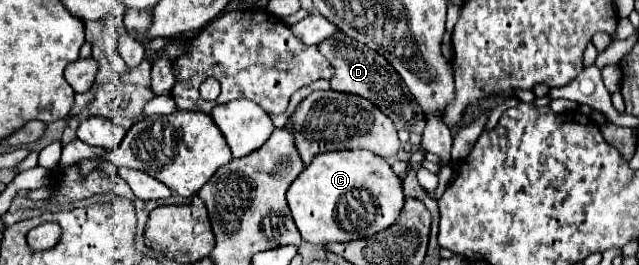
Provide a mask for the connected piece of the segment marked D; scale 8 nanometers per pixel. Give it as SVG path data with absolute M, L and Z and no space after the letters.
M339 31L337 37L319 43L317 47L335 69L335 75L331 77L331 89L343 93L355 93L373 101L379 109L383 109L383 113L387 113L395 121L395 127L399 131L405 129L405 131L415 131L419 135L423 133L425 129L423 109L419 107L415 97L409 93L407 85L403 85L403 79L395 73L395 69L387 63L385 57L375 53L373 49L367 49L365 45L351 41L351 37L347 37L343 31Z

